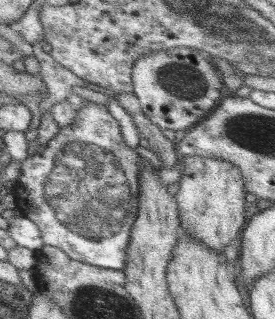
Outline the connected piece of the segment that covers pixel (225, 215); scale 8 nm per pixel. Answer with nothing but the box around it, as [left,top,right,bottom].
[173,157,246,253]

